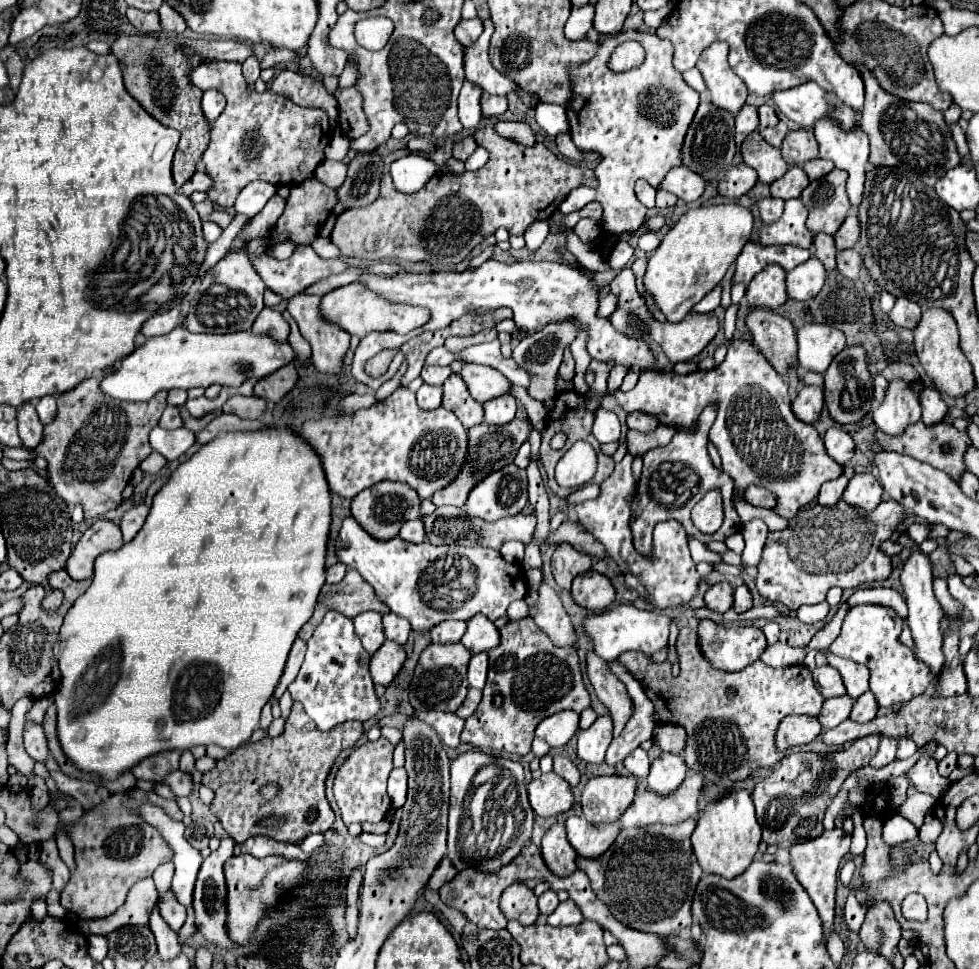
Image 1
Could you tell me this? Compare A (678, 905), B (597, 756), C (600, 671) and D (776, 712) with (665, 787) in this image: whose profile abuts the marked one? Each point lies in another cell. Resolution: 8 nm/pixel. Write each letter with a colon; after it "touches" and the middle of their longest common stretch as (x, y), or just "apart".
A: apart
B: apart
C: apart
D: touches (685, 763)

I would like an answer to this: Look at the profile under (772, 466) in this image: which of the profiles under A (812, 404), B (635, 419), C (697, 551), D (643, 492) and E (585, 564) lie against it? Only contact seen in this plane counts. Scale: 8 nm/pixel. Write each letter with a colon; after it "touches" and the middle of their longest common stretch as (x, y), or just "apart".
A: touches (796, 415)
B: touches (645, 412)
C: apart
D: touches (713, 420)
E: apart

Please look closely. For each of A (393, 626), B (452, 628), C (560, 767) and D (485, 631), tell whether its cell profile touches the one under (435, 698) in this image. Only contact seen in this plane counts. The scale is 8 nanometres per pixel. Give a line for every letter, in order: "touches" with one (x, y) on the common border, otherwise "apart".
A: apart
B: touches (445, 643)
C: apart
D: touches (466, 647)

